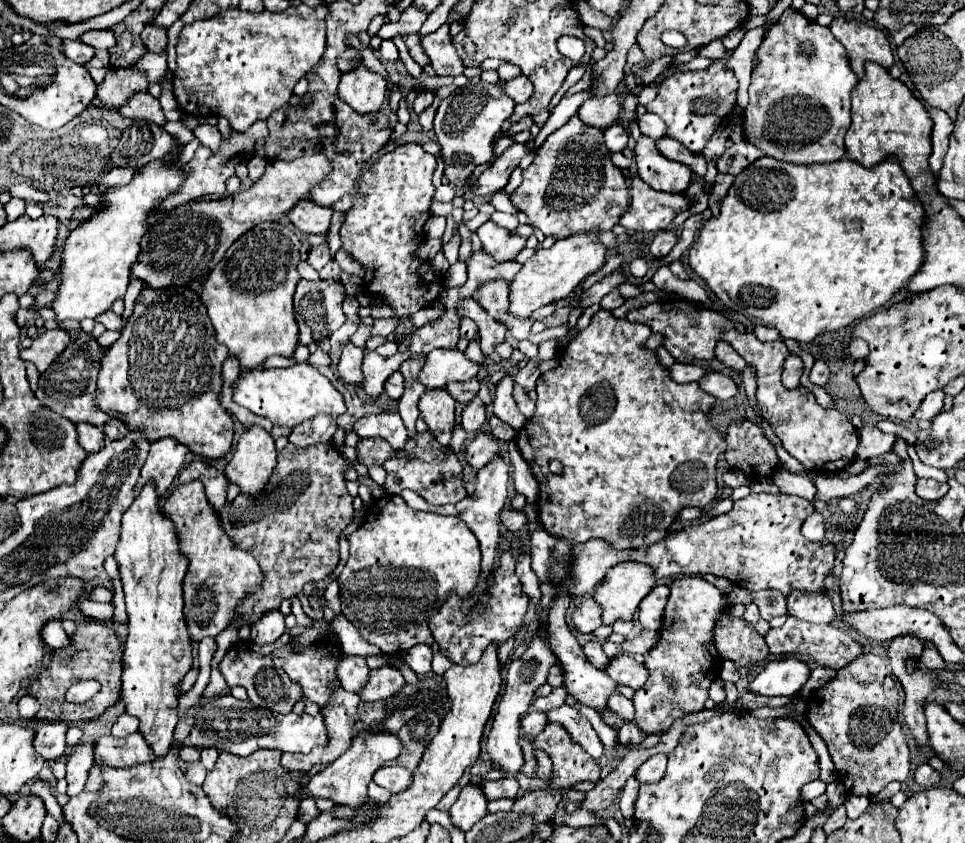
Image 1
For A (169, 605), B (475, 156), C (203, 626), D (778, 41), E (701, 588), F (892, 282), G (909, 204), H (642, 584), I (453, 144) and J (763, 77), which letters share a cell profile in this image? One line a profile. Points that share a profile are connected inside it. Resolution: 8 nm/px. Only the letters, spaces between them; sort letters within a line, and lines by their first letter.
A
B I
C
D J
E
F G
H

